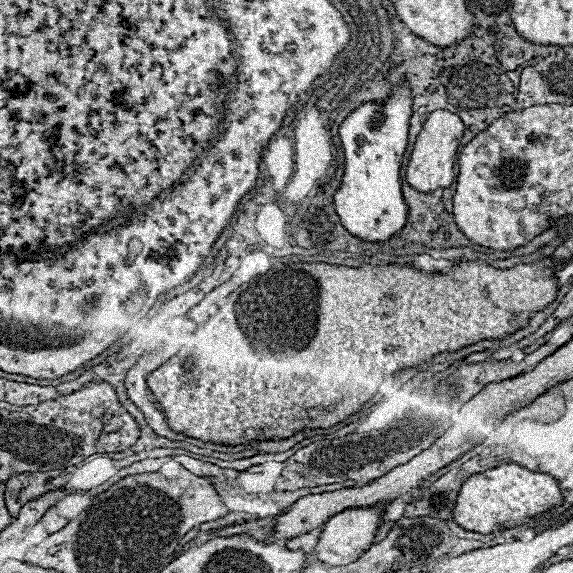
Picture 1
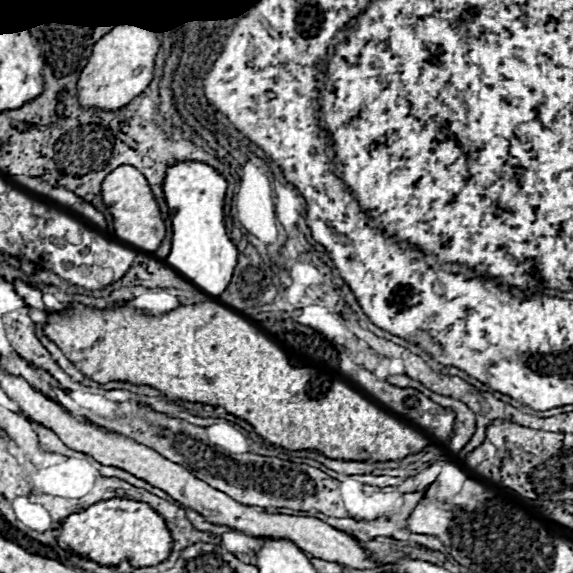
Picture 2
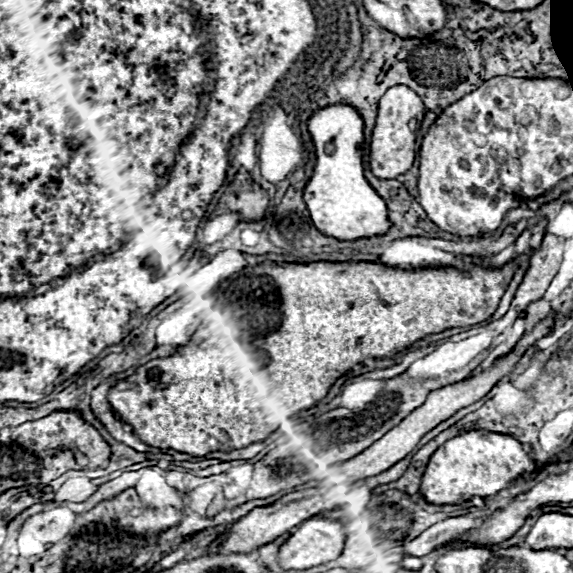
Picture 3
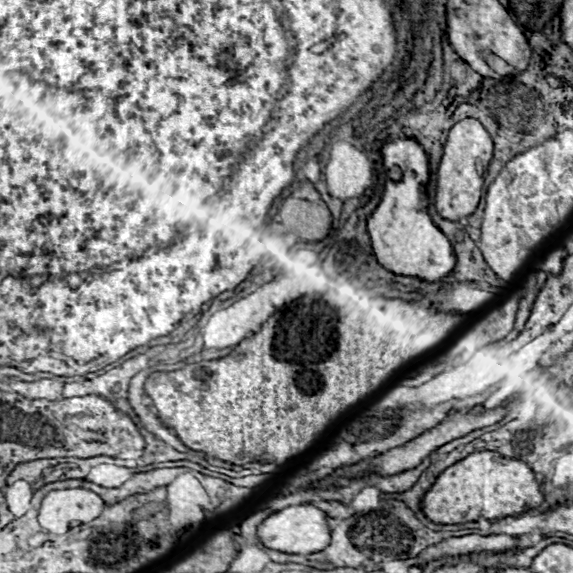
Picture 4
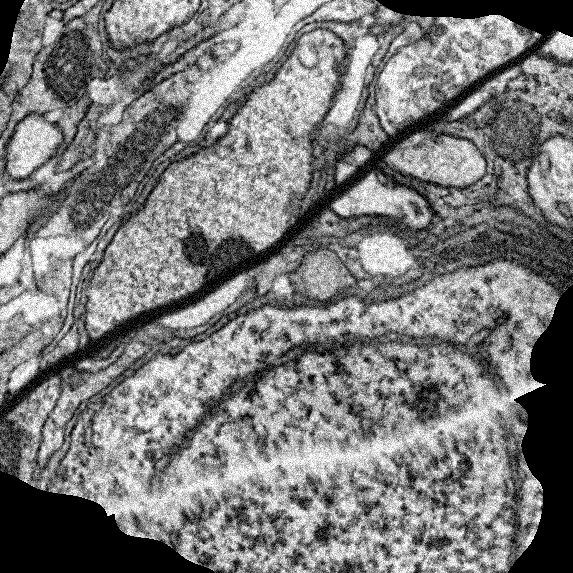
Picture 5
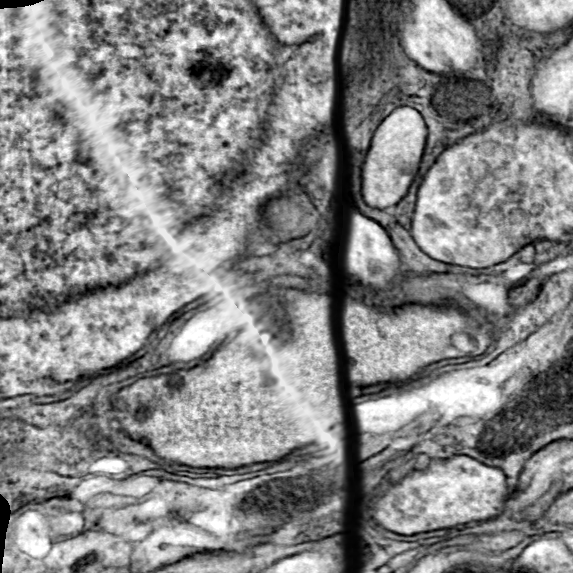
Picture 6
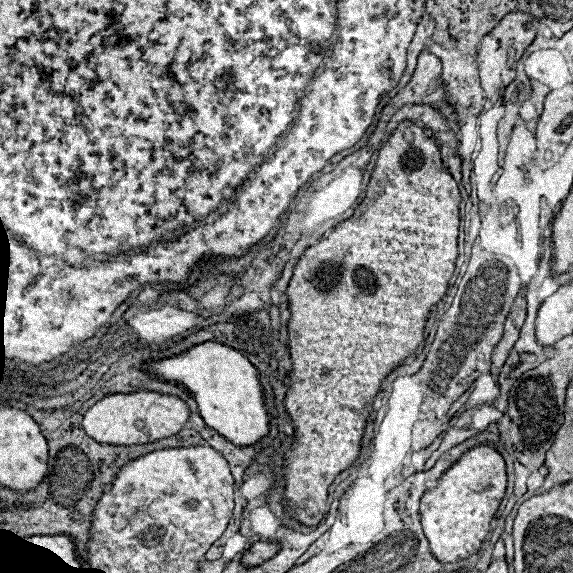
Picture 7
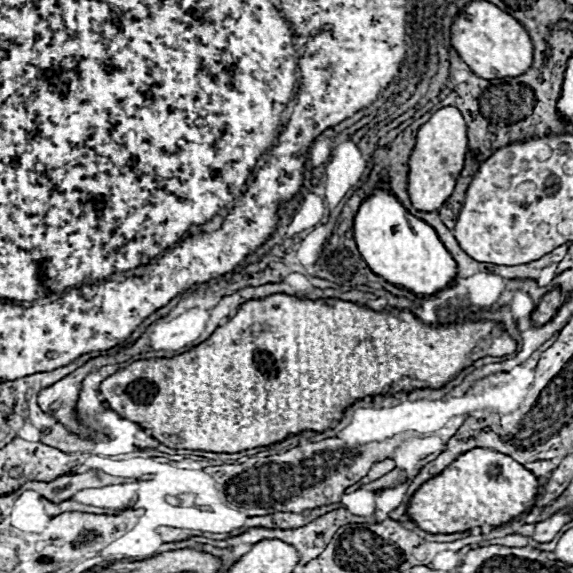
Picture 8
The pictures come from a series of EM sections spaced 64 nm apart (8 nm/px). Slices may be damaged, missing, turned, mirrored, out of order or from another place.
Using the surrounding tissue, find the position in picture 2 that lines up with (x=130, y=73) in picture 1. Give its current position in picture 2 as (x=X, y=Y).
(x=434, y=107)

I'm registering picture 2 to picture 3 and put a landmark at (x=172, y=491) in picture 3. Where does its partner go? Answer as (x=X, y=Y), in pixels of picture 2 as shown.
(x=429, y=494)

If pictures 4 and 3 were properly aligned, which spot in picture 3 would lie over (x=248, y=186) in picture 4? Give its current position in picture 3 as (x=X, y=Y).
(x=190, y=183)

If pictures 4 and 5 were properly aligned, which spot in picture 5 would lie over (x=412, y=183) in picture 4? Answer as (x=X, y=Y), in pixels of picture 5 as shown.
(x=400, y=196)

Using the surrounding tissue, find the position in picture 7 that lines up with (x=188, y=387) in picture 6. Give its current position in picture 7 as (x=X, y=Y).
(x=381, y=201)

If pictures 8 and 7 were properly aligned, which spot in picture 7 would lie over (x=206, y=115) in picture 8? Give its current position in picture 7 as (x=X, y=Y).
(x=127, y=182)

